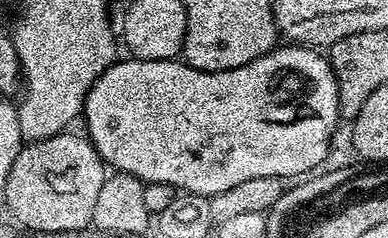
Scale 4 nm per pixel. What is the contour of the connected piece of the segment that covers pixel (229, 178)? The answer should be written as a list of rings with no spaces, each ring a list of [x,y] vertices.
[[[285,43],[243,67],[235,67],[231,71],[219,71],[218,73],[199,71],[195,67],[185,64],[181,59],[171,61],[138,61],[136,59],[124,61],[124,59],[118,59],[93,84],[85,100],[83,122],[85,121],[86,127],[89,128],[87,136],[93,146],[97,148],[97,154],[101,156],[101,160],[105,162],[106,166],[122,173],[129,173],[132,177],[137,177],[148,184],[169,184],[177,191],[210,199],[223,191],[231,191],[231,187],[239,187],[239,183],[243,183],[247,179],[259,179],[260,177],[282,179],[293,177],[291,179],[297,179],[302,175],[312,174],[314,170],[321,167],[316,167],[316,165],[324,163],[325,156],[329,153],[329,144],[333,141],[333,132],[337,129],[337,121],[339,122],[341,117],[340,93],[337,90],[336,75],[330,65],[330,58],[325,55],[320,57],[317,53],[320,52],[313,47]]]

